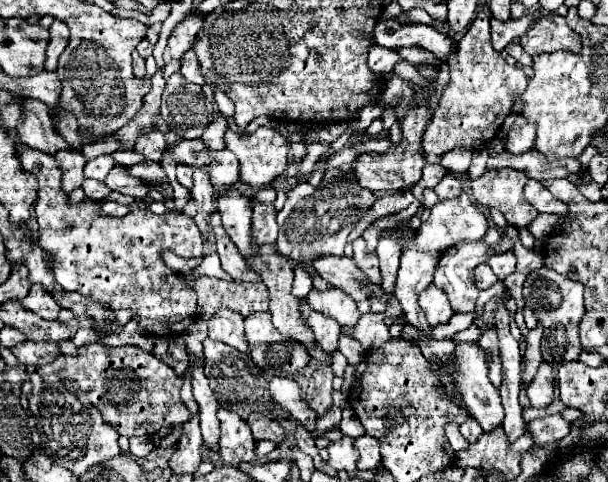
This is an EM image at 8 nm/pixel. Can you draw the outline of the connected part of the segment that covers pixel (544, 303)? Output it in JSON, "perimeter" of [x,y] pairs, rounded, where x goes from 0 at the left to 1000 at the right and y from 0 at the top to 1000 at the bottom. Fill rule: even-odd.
{"perimeter":[[[890,552],[867,573],[867,581],[860,589],[860,618],[863,618],[863,631],[880,647],[883,664],[893,676],[893,701],[890,701],[893,747],[903,755],[949,747],[949,739],[956,730],[952,668],[962,651],[959,589],[923,573],[919,564],[913,564],[903,552]]]}

